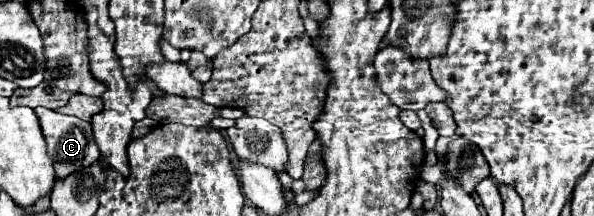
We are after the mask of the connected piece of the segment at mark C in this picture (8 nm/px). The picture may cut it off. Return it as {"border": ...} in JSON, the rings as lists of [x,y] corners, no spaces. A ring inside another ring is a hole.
{"border":[[[37,107],[35,109],[37,117],[39,117],[39,123],[41,123],[41,129],[43,129],[43,135],[47,139],[47,145],[49,145],[49,155],[55,163],[55,175],[59,179],[99,161],[99,147],[97,143],[93,141],[93,133],[91,133],[91,125],[85,123],[85,121],[79,121],[75,117],[69,117],[69,115],[61,115],[57,111],[51,111],[51,109],[45,109],[45,107]]]}

